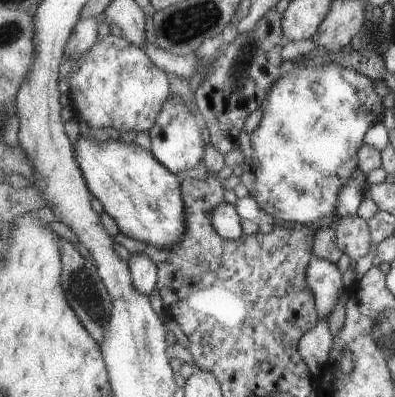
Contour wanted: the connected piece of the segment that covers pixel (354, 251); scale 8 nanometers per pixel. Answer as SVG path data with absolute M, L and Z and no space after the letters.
M359 215L340 217L335 228L337 247L351 258L352 263L372 250L371 231L365 218Z

